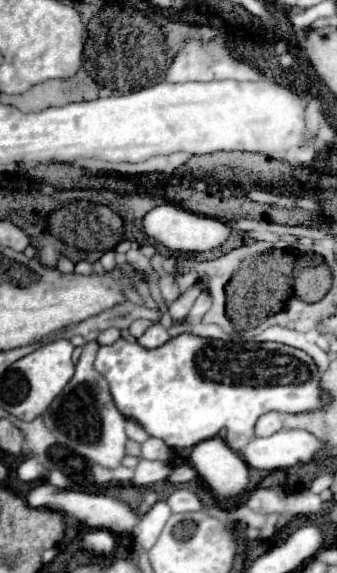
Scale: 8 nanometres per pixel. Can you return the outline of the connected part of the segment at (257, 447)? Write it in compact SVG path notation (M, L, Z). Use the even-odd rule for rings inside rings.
M279 430L267 438L253 438L243 450L243 458L257 470L279 470L313 460L321 440L305 430Z

